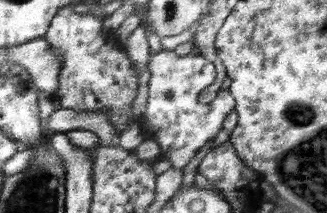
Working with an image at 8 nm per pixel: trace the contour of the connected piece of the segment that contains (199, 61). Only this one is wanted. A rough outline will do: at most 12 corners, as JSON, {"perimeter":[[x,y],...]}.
{"perimeter":[[193,51],[150,57],[144,140],[181,168],[213,138],[234,97],[209,103],[216,67]]}

